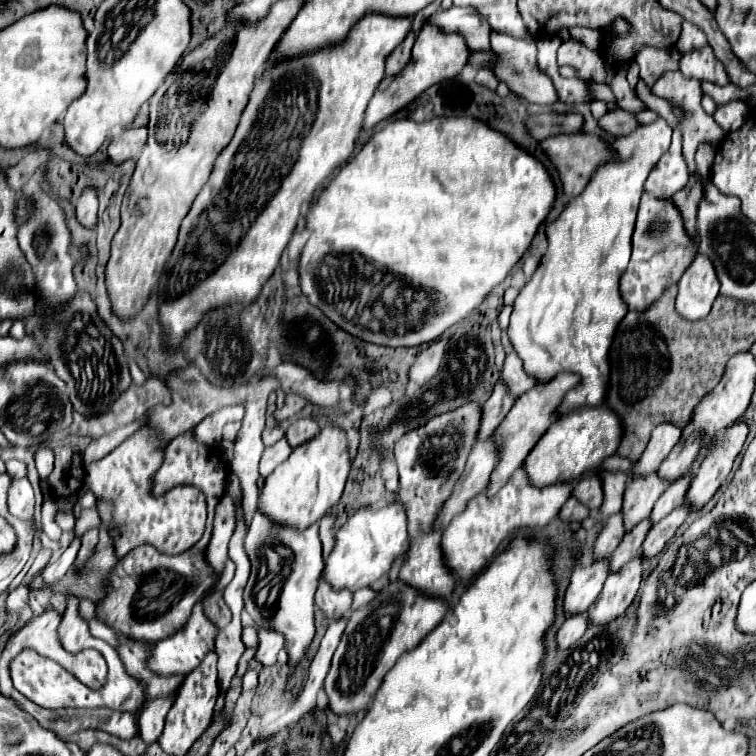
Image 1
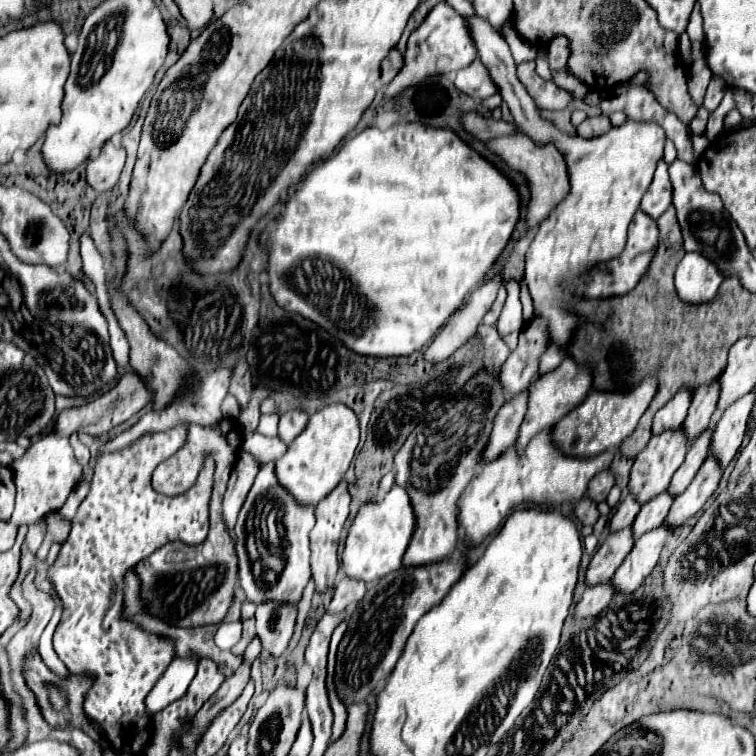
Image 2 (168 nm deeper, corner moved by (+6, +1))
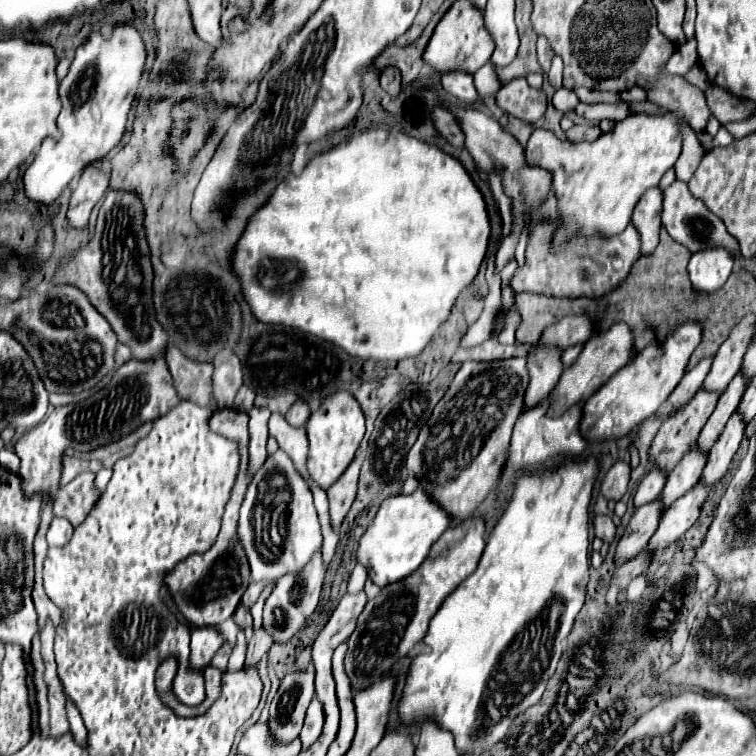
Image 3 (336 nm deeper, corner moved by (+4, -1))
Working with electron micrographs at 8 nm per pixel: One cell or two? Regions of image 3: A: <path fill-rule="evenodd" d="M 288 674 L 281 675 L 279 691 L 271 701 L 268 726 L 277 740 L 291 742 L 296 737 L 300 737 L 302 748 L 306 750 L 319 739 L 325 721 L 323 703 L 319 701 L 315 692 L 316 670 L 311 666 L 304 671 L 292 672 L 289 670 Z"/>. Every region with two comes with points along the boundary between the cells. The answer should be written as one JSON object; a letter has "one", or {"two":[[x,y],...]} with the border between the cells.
{"A":{"two":[[315,696],[308,701],[308,707],[299,732],[300,736]]}}

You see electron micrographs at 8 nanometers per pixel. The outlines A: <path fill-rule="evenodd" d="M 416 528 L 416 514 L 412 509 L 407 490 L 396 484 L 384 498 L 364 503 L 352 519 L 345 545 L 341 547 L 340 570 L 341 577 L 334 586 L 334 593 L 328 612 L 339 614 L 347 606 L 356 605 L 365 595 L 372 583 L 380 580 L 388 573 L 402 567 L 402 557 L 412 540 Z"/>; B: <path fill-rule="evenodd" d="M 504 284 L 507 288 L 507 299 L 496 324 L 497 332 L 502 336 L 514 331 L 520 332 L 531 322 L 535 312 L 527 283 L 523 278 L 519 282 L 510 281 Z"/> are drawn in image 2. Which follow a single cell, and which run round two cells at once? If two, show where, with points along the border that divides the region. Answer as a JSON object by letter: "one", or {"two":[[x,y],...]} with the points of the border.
{"A":{"two":[[341,577],[347,576],[361,580],[368,585]]},"B":{"two":[[519,282],[520,292],[518,298],[521,302],[521,315],[525,324]]}}

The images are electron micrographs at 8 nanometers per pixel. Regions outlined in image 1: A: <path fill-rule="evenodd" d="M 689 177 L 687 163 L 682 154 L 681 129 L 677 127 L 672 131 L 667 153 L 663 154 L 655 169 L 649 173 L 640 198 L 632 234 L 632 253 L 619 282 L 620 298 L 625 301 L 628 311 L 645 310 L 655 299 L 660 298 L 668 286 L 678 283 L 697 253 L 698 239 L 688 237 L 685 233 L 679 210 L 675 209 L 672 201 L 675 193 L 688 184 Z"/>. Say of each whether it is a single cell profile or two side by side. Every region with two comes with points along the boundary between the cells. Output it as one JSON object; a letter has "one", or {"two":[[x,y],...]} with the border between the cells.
{"A":{"two":[[644,191],[664,200],[671,199]]}}

